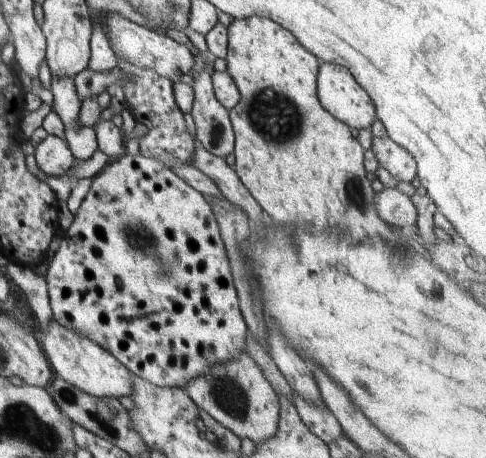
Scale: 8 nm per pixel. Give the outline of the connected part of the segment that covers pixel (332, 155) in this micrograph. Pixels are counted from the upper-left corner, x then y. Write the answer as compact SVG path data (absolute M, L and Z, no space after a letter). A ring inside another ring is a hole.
M250 16L250 18L235 19L228 26L228 54L226 55L227 68L226 72L229 73L234 80L234 84L238 87L240 92L239 103L229 110L230 122L234 131L234 156L235 156L235 171L242 184L250 191L254 200L272 216L276 226L292 226L296 220L296 226L308 226L308 224L326 224L326 226L338 226L344 234L350 234L350 238L354 242L360 242L364 238L372 238L372 236L380 236L382 240L390 242L392 246L398 248L410 248L408 240L394 234L394 230L390 228L391 224L384 222L378 212L376 212L376 194L372 188L371 181L366 176L364 169L364 152L358 140L352 136L352 130L346 126L344 122L340 122L335 116L332 116L321 104L317 93L317 74L321 62L310 52L306 52L302 48L302 44L294 38L294 34L290 34L290 30L284 30L283 26L278 26L277 22L264 18L262 16Z

